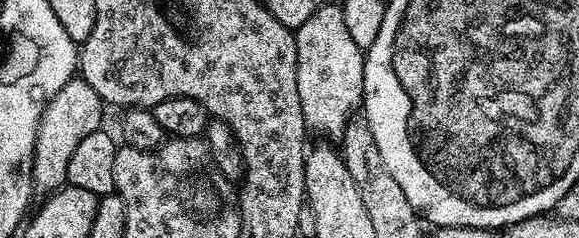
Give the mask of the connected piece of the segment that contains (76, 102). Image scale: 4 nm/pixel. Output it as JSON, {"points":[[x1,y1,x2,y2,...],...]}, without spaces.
{"points":[[80,76,73,77,55,97,49,99,45,114,41,117,41,127,37,133,37,147,33,153,33,184,38,191,52,192,66,185,65,177,67,164,71,160,71,152,79,148,79,140,83,140,83,136,91,136,91,132,102,129,101,109,103,109,103,103,95,92,95,88,91,88,91,84,87,84]]}

